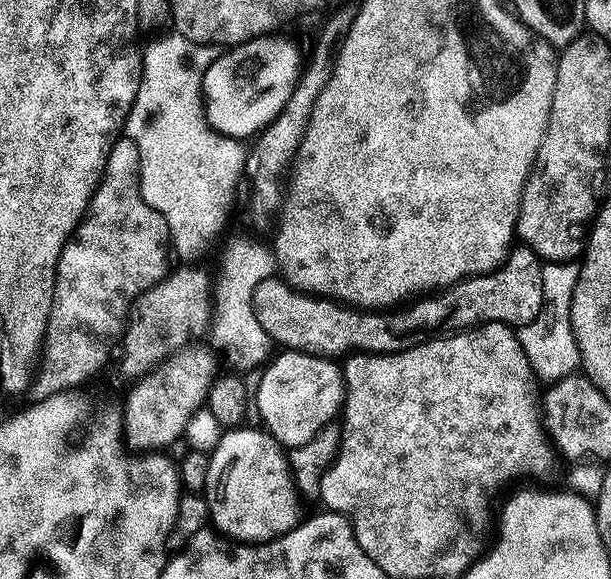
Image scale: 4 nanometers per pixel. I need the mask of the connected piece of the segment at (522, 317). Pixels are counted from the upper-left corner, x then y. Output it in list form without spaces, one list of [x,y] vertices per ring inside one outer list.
[[[514,246],[511,247],[505,262],[494,271],[485,272],[483,276],[469,276],[459,284],[439,291],[433,298],[418,298],[409,306],[398,306],[393,310],[359,310],[329,298],[299,292],[285,280],[271,278],[260,282],[254,289],[253,305],[256,318],[259,319],[260,326],[264,326],[271,341],[275,345],[282,344],[278,346],[292,352],[307,352],[327,358],[342,358],[347,354],[360,352],[403,352],[439,334],[453,334],[480,324],[521,326],[532,322],[532,318],[536,318],[536,314],[540,314],[542,309],[542,265],[543,261],[532,249]]]

